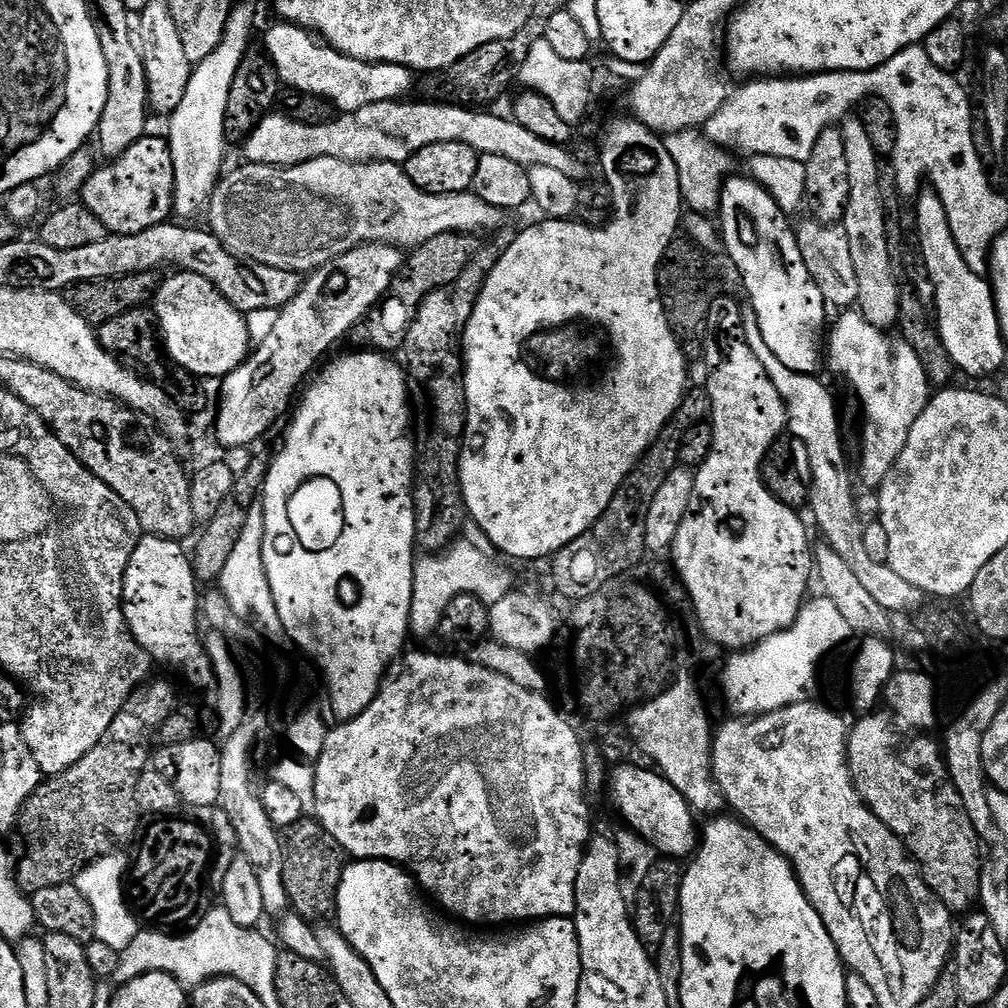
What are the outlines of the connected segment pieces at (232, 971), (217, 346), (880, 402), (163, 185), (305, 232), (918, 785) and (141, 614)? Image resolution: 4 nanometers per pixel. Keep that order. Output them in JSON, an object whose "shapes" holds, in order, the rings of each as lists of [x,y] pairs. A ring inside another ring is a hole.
{"shapes":[[[[219,914],[213,920],[208,920],[204,928],[196,928],[189,934],[188,940],[179,944],[172,936],[163,936],[163,931],[148,930],[143,933],[144,960],[147,971],[167,972],[175,976],[185,986],[202,984],[216,977],[231,976],[240,980],[266,1006],[276,1000],[276,973],[278,959],[276,948],[260,933],[260,930],[238,926],[227,914]]],[[[181,271],[169,276],[172,277],[165,284],[163,281],[154,293],[154,315],[166,356],[196,376],[230,375],[250,355],[245,317],[206,278]]],[[[844,310],[839,313],[836,325],[831,325],[826,336],[826,368],[829,368],[836,376],[852,383],[860,404],[864,407],[864,429],[860,432],[860,478],[858,480],[872,490],[879,489],[881,482],[886,478],[893,465],[896,464],[898,454],[902,452],[902,446],[906,444],[906,438],[914,426],[916,419],[922,414],[922,410],[928,405],[930,399],[930,381],[926,370],[922,370],[922,362],[918,362],[918,354],[909,344],[897,343],[893,350],[888,345],[888,340],[881,329],[876,328],[859,310]]],[[[144,135],[130,146],[130,150],[126,150],[126,154],[97,167],[82,189],[84,207],[98,218],[98,222],[102,222],[109,233],[118,236],[138,234],[150,230],[155,224],[165,223],[173,215],[173,198],[174,162],[163,135]]],[[[318,158],[289,168],[247,162],[241,165],[216,185],[206,209],[207,227],[230,254],[278,270],[311,274],[360,244],[390,244],[401,250],[411,250],[447,232],[496,232],[503,226],[506,216],[505,209],[482,202],[471,190],[445,196],[424,192],[410,182],[398,164],[351,164],[338,158]]],[[[864,716],[848,733],[848,770],[852,774],[852,787],[860,795],[864,805],[882,821],[896,840],[904,840],[910,855],[920,867],[920,876],[928,883],[935,899],[945,909],[968,908],[977,903],[982,863],[982,843],[970,818],[963,808],[962,798],[949,780],[948,767],[942,759],[939,747],[924,748],[921,752],[896,749],[896,740],[888,724],[880,716]]],[[[147,534],[141,535],[141,540],[137,542],[136,549],[131,549],[130,555],[126,560],[126,567],[124,568],[124,615],[122,617],[127,629],[131,632],[132,637],[136,639],[136,643],[148,653],[149,657],[157,665],[160,664],[173,664],[174,667],[180,668],[183,666],[189,666],[197,662],[197,655],[204,651],[202,643],[202,636],[196,633],[196,616],[198,620],[198,613],[202,608],[202,596],[201,593],[196,593],[196,587],[198,587],[198,581],[196,578],[196,571],[192,569],[192,561],[189,553],[184,552],[185,545],[183,543],[174,540],[164,540],[161,536],[149,536]]]]}

